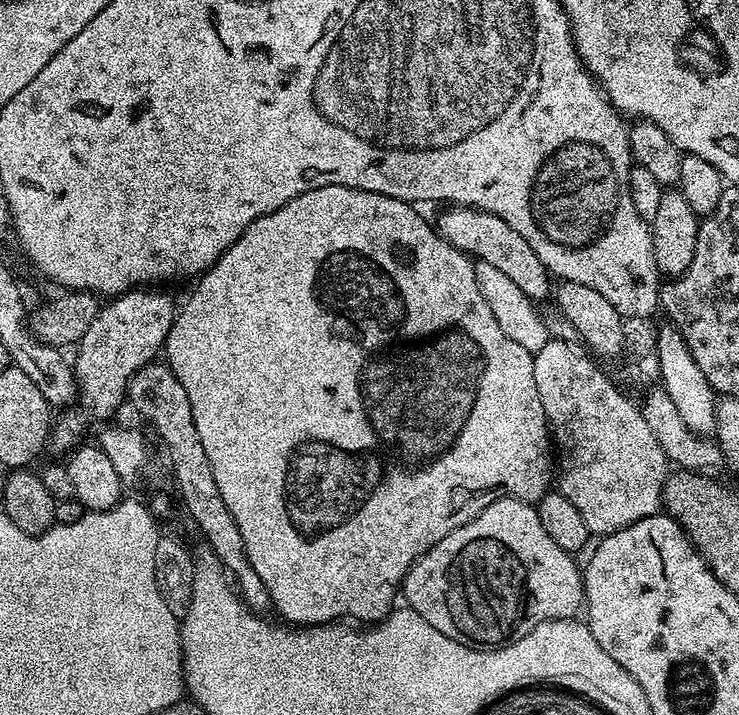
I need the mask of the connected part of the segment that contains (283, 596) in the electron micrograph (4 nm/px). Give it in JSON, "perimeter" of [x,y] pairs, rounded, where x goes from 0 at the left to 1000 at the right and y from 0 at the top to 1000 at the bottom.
{"perimeter":[[[430,260],[425,266],[414,266],[414,271],[403,271],[403,277],[392,277],[387,288],[338,310],[338,316],[333,316],[322,338],[317,338],[317,344],[306,348],[291,369],[264,393],[265,404],[256,411],[249,431],[246,425],[238,436],[227,471],[223,473],[221,502],[252,545],[252,557],[257,559],[257,573],[263,579],[263,597],[268,600],[268,613],[279,628],[279,641],[284,641],[284,657],[290,657],[290,674],[295,674],[295,691],[300,691],[300,702],[306,702],[306,713],[317,719],[317,730],[322,733],[322,743],[327,747],[327,764],[333,780],[344,794],[344,803],[349,803],[349,808],[355,811],[355,820],[360,820],[371,856],[373,850],[375,859],[384,866],[380,869],[395,876],[448,873],[464,869],[464,862],[478,862],[482,867],[503,867],[498,870],[517,869],[532,855],[537,843],[536,834],[539,839],[539,829],[547,814],[547,804],[555,797],[558,787],[571,775],[581,772],[593,758],[598,758],[604,747],[620,741],[620,736],[652,719],[652,713],[658,713],[663,702],[678,699],[682,694],[693,694],[697,699],[729,701],[731,695],[743,687],[746,677],[742,676],[746,671],[748,676],[750,671],[750,632],[744,625],[744,600],[739,579],[733,573],[733,557],[728,557],[728,540],[723,540],[721,494],[712,491],[708,484],[701,484],[701,478],[685,473],[685,467],[679,467],[679,456],[668,450],[668,439],[663,439],[663,428],[658,428],[658,417],[652,417],[652,406],[647,406],[647,389],[640,365],[601,336],[591,320],[583,312],[579,315],[558,291],[562,290],[553,281],[468,260]]]}

